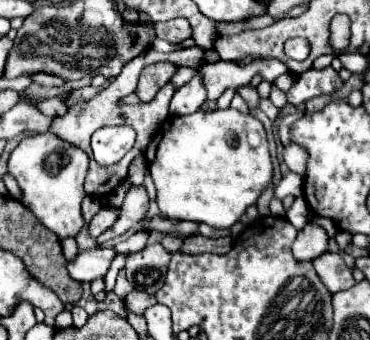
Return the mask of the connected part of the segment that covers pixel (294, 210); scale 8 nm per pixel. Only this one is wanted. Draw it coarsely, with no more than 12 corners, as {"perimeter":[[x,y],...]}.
{"perimeter":[[297,197],[287,219],[301,229],[313,213],[303,197]]}

